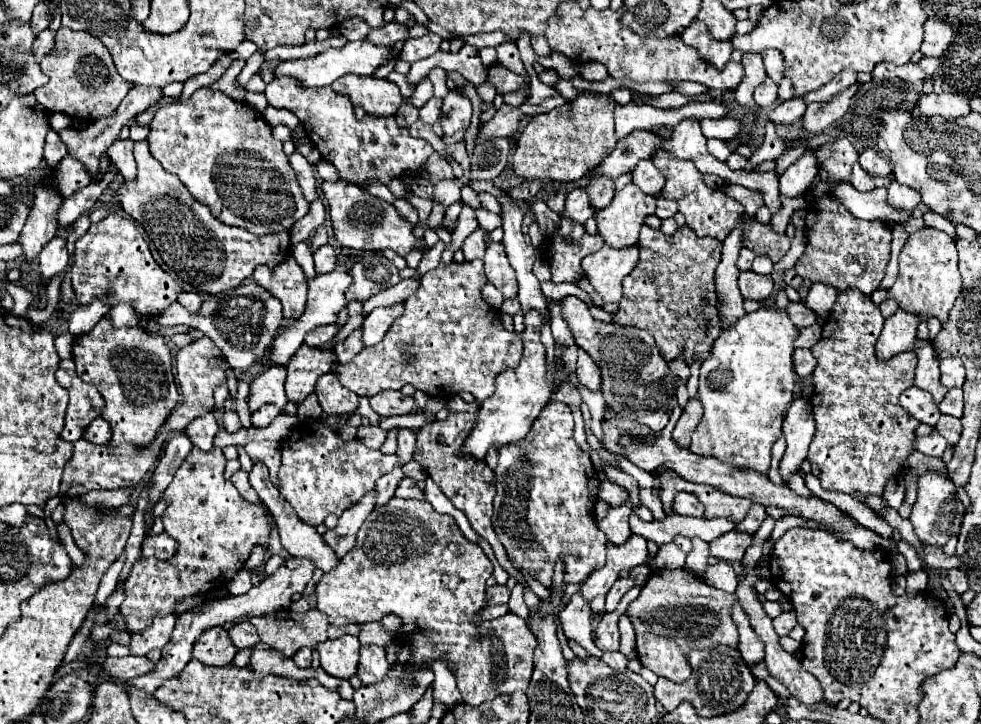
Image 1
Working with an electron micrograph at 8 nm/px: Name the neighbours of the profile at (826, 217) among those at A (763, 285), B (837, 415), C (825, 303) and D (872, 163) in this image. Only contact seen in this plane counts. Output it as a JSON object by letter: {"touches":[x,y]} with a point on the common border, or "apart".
{"A":"apart","B":{"touches":[855,289]},"C":{"touches":[828,284]},"D":"apart"}

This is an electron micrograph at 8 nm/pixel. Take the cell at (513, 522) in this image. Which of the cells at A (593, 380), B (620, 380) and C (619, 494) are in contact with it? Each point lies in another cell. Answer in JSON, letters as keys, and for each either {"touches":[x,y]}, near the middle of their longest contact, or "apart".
{"A":"apart","B":"apart","C":{"touches":[598,489]}}

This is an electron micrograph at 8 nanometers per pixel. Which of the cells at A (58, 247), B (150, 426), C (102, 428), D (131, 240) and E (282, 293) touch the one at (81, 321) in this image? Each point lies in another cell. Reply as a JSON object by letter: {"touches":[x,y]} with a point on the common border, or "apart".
{"A":"apart","B":{"touches":[89,330]},"C":"apart","D":{"touches":[93,301]},"E":"apart"}

